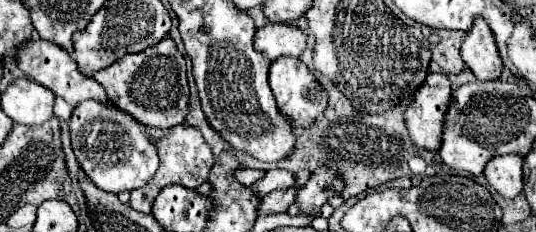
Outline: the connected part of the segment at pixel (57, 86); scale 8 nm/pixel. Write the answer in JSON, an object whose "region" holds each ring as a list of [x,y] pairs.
{"region":[[[29,39],[25,41],[27,49],[19,53],[19,69],[29,77],[41,83],[43,87],[51,89],[57,97],[63,97],[71,107],[77,107],[81,101],[95,99],[99,103],[107,103],[107,107],[113,107],[113,103],[107,99],[107,91],[103,91],[101,83],[97,83],[93,77],[87,77],[79,71],[75,59],[63,51],[61,47],[45,41],[45,39]]]}

